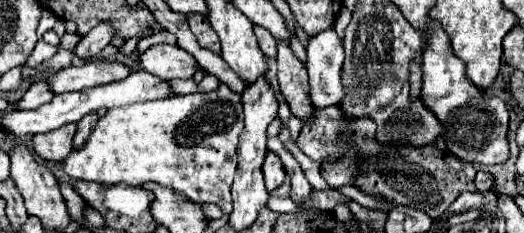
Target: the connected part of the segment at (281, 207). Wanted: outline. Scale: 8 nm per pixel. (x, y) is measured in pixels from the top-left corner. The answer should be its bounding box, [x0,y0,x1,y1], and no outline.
[267,195,301,213]

